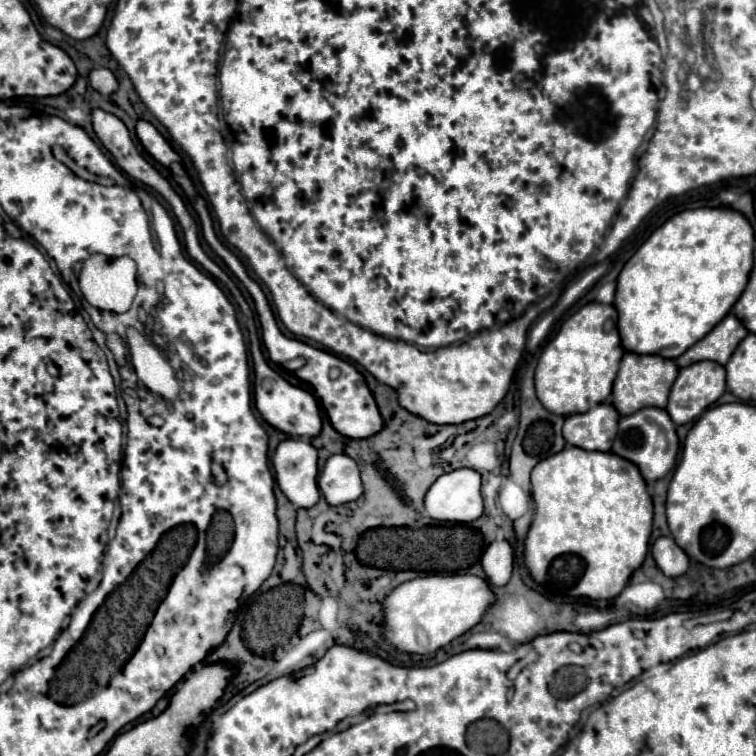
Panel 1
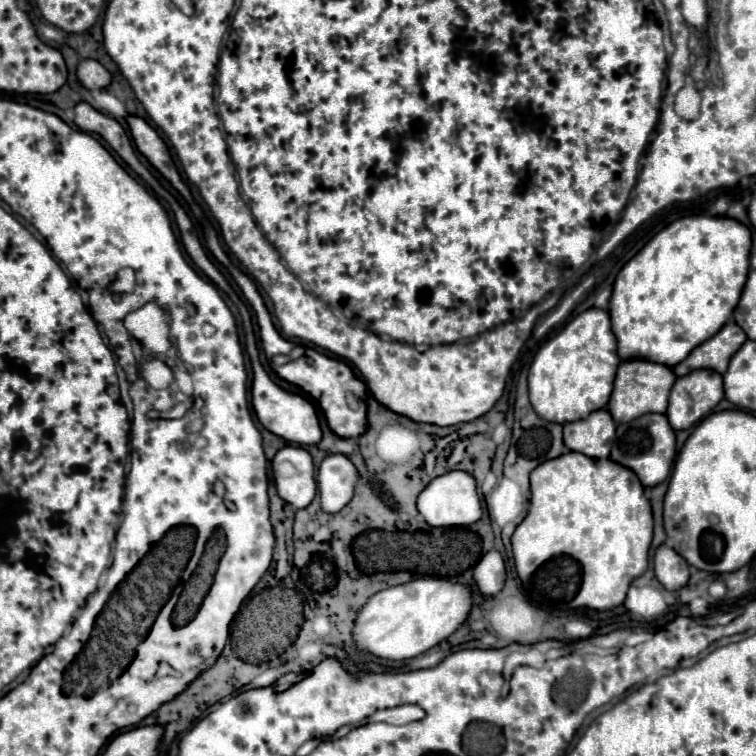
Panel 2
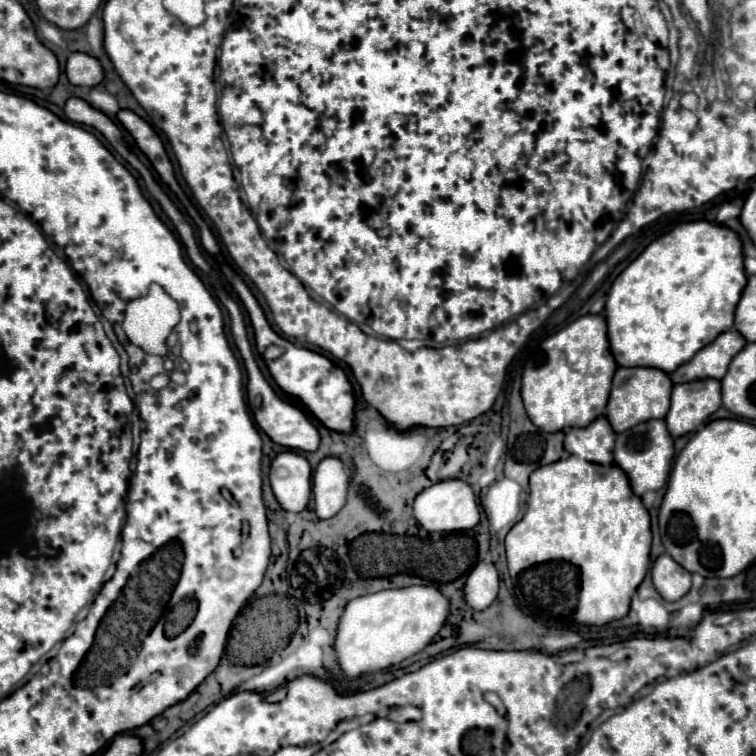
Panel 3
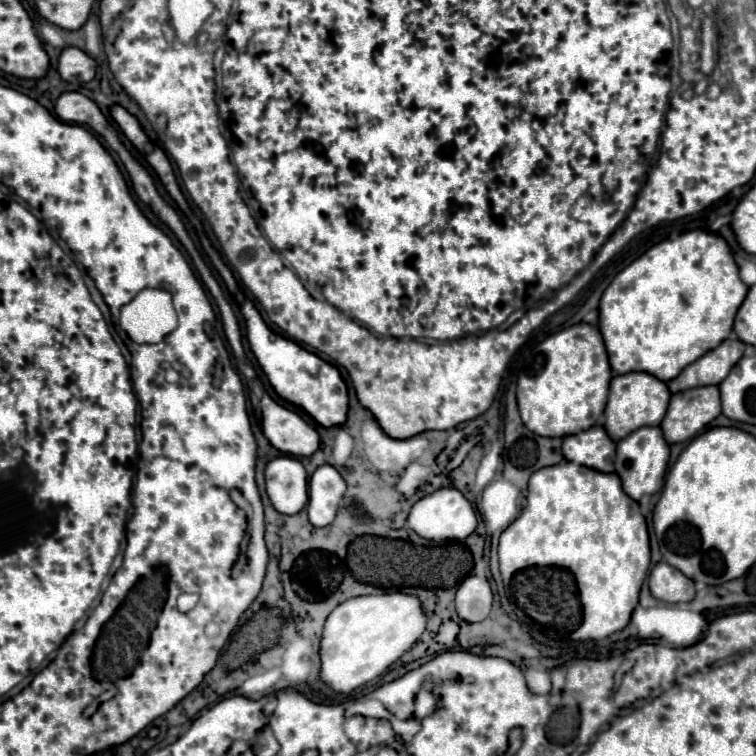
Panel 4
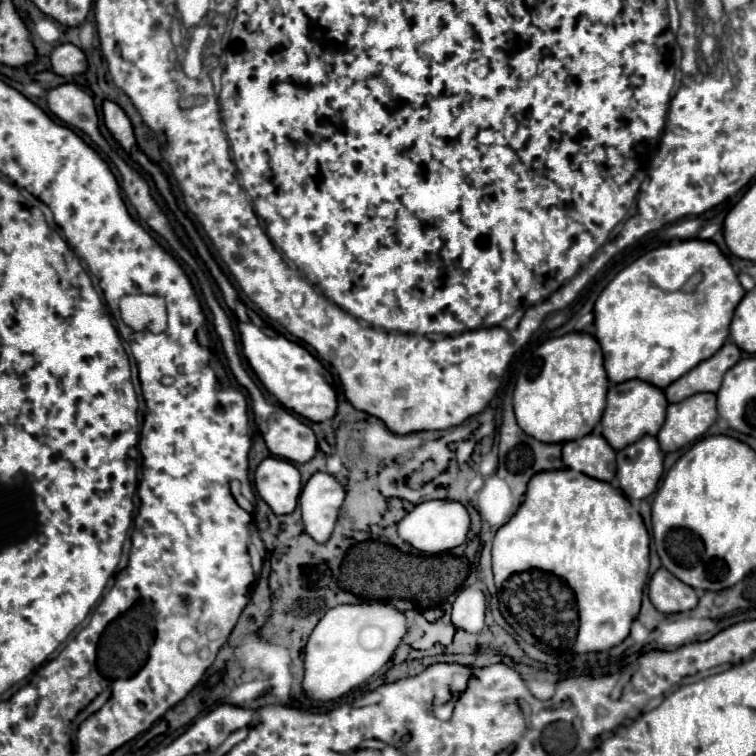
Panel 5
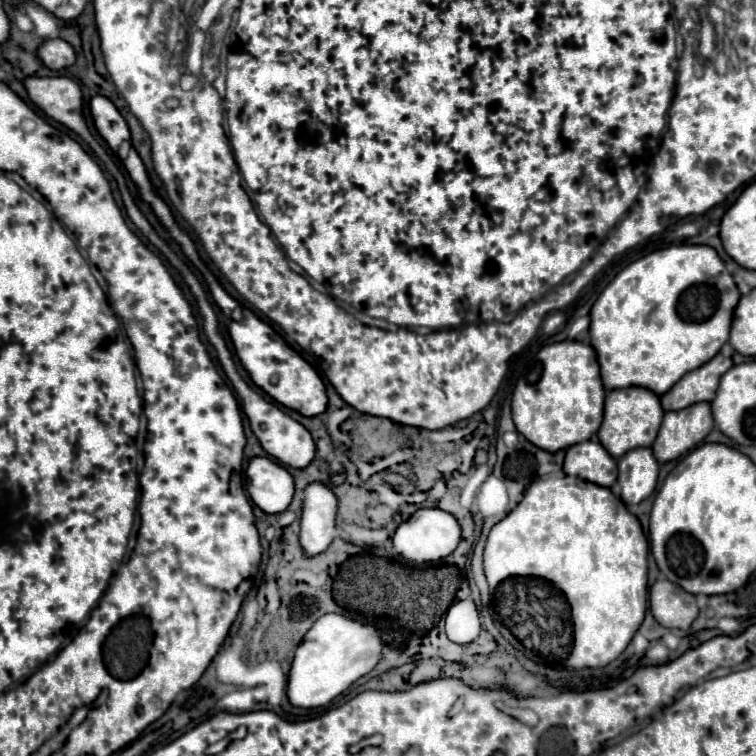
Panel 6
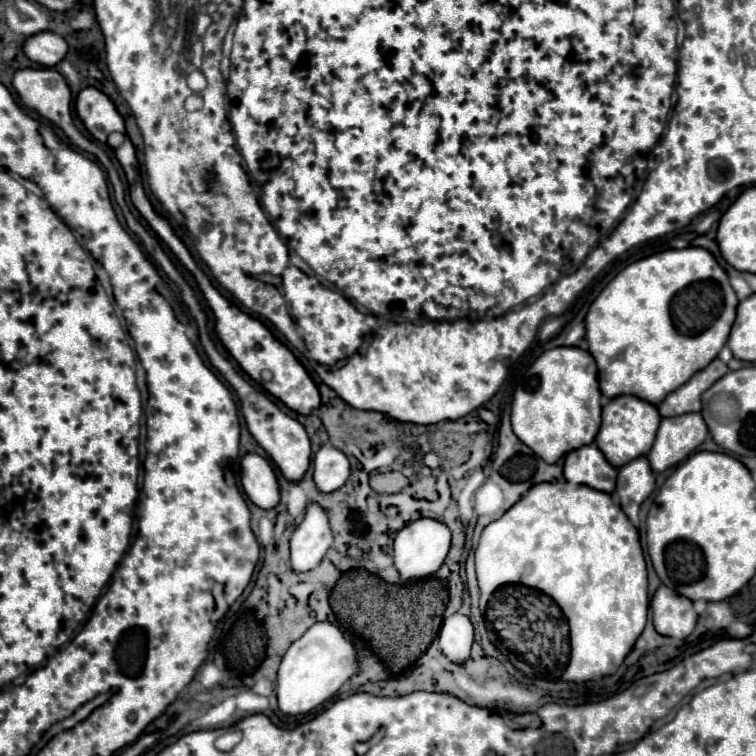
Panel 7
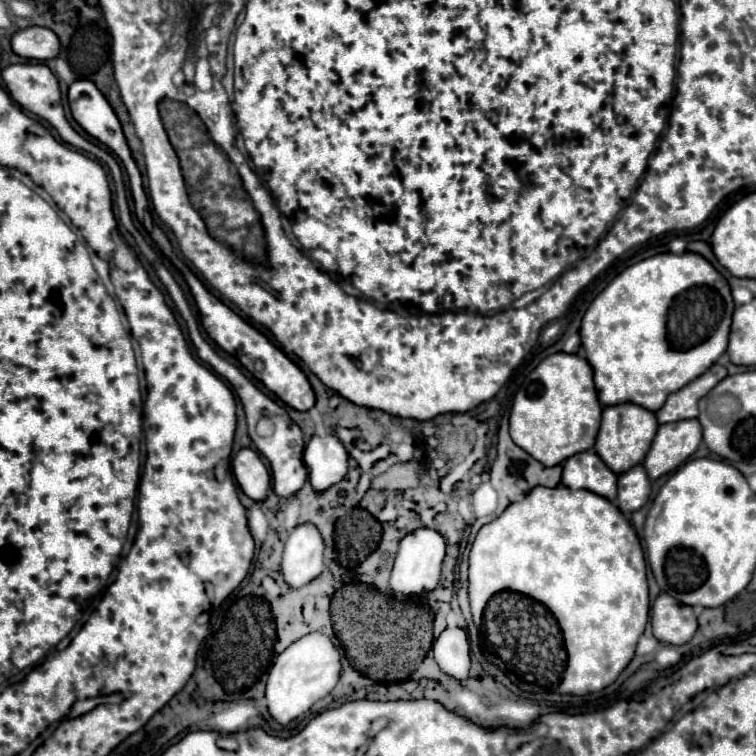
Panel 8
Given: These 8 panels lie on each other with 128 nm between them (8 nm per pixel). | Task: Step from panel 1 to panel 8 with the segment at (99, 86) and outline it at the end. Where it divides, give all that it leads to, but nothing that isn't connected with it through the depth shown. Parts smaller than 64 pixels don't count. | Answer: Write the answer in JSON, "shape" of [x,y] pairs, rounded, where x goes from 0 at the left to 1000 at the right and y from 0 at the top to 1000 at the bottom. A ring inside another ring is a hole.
{"shape":[[[37,34],[32,40],[24,40],[13,50],[13,61],[19,71],[45,79],[66,79],[79,69],[77,48],[66,37],[56,34]]]}

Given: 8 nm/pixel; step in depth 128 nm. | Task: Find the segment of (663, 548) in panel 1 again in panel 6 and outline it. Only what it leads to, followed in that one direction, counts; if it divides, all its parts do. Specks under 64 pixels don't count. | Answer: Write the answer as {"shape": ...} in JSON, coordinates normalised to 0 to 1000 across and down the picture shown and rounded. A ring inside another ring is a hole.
{"shape":[[[881,765],[862,775],[860,807],[873,828],[897,833],[910,833],[923,815],[921,791]]]}

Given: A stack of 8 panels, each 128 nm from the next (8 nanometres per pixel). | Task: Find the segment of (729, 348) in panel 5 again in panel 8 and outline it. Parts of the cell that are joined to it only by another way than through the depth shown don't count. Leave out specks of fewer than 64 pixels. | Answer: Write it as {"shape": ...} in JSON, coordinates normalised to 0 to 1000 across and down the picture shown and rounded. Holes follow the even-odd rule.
{"shape":[[[944,481],[929,497],[923,497],[921,503],[915,503],[889,524],[884,524],[881,534],[868,545],[870,558],[881,561],[881,558],[923,553],[923,529],[934,524],[958,500],[960,500],[960,487],[952,481]]]}

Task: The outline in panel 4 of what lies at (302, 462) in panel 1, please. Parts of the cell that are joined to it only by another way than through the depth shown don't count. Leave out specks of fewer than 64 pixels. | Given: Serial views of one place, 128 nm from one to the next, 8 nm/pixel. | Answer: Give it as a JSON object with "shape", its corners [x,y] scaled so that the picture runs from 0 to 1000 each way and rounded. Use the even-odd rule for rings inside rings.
{"shape":[[[368,603],[352,614],[352,653],[373,680],[394,680],[407,664],[407,630],[397,608]]]}

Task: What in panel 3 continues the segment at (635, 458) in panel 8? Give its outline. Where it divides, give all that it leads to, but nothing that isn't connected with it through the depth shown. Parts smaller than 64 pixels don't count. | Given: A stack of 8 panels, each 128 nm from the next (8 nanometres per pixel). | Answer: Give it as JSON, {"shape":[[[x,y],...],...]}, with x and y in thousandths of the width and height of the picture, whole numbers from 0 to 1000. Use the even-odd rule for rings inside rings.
{"shape":[[[817,487],[812,495],[810,519],[802,540],[802,550],[804,558],[810,561],[810,569],[820,574],[852,556],[878,553],[886,540],[886,519],[889,503],[884,500],[881,492],[870,487]]]}

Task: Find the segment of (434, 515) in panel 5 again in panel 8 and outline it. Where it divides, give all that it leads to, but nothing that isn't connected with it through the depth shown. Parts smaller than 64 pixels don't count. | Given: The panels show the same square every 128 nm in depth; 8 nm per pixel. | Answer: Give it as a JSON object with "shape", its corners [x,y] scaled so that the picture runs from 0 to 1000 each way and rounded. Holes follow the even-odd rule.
{"shape":[[[556,698],[556,701],[548,701],[545,706],[534,709],[529,717],[529,725],[526,725],[526,735],[524,735],[524,743],[519,751],[516,770],[513,770],[519,786],[526,791],[529,788],[542,791],[542,788],[558,788],[558,786],[571,783],[582,770],[582,749],[585,749],[587,733],[590,733],[590,717],[574,701]]]}

